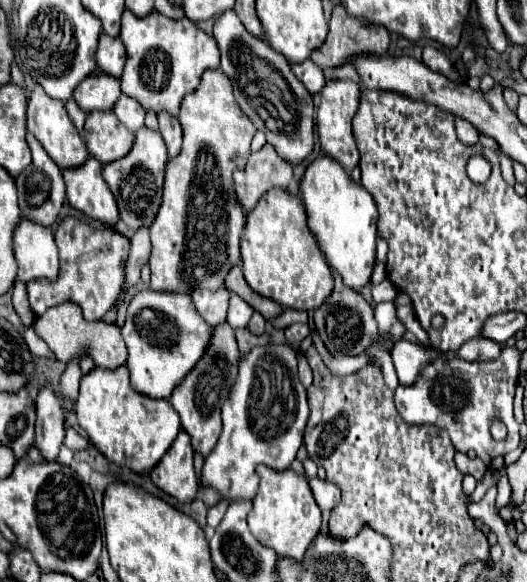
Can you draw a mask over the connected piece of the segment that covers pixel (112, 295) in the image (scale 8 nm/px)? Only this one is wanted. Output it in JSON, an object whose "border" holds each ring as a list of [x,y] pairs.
{"border":[[[64,218],[54,232],[60,250],[60,274],[54,282],[34,280],[28,282],[30,306],[40,316],[44,310],[62,304],[76,302],[82,306],[86,320],[104,320],[104,316],[116,308],[124,282],[126,282],[126,256],[130,250],[130,238],[116,232],[112,226],[92,228],[78,218]]]}

